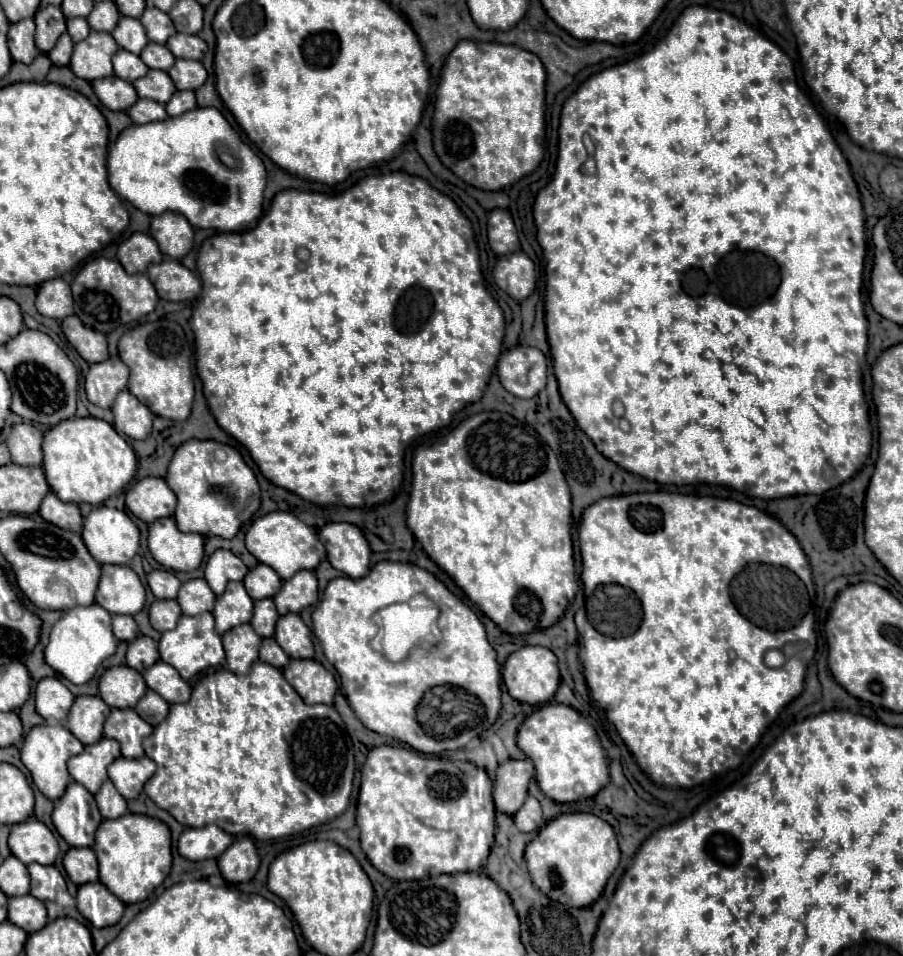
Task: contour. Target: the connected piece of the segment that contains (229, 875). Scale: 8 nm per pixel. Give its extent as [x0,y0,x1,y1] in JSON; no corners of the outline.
[217,837,259,883]

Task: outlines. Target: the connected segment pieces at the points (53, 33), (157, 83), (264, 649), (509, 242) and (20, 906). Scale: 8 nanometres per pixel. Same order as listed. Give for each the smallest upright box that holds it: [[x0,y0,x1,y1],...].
[[35,5,65,53],[133,69,177,103],[259,637,289,669],[489,209,519,255],[7,895,47,933]]

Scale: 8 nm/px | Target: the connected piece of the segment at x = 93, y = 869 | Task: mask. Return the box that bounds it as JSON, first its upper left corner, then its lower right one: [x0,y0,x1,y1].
[63,847,99,885]

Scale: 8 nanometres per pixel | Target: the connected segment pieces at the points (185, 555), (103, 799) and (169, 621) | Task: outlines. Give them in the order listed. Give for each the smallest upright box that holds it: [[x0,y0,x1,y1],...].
[[147,517,203,571],[95,779,127,819],[149,599,181,633]]

